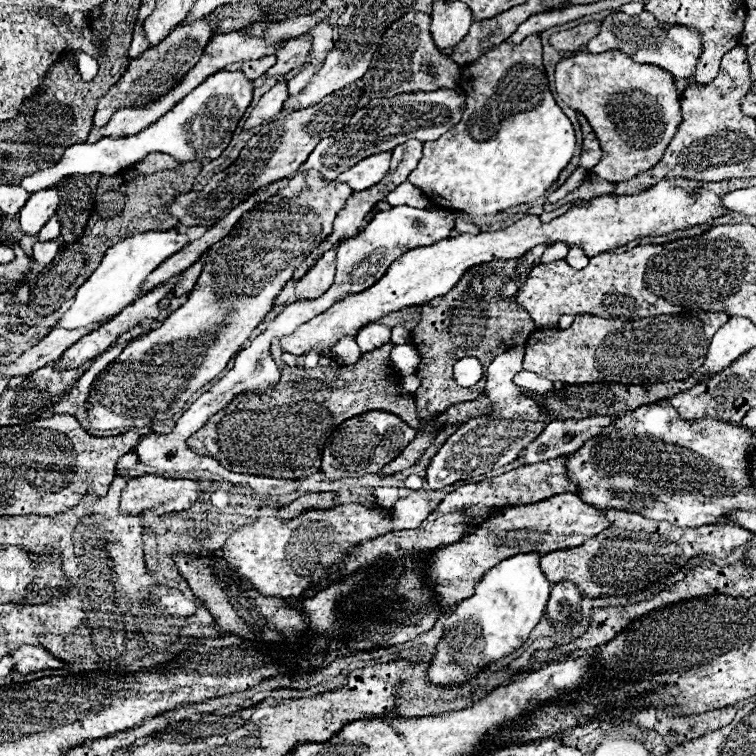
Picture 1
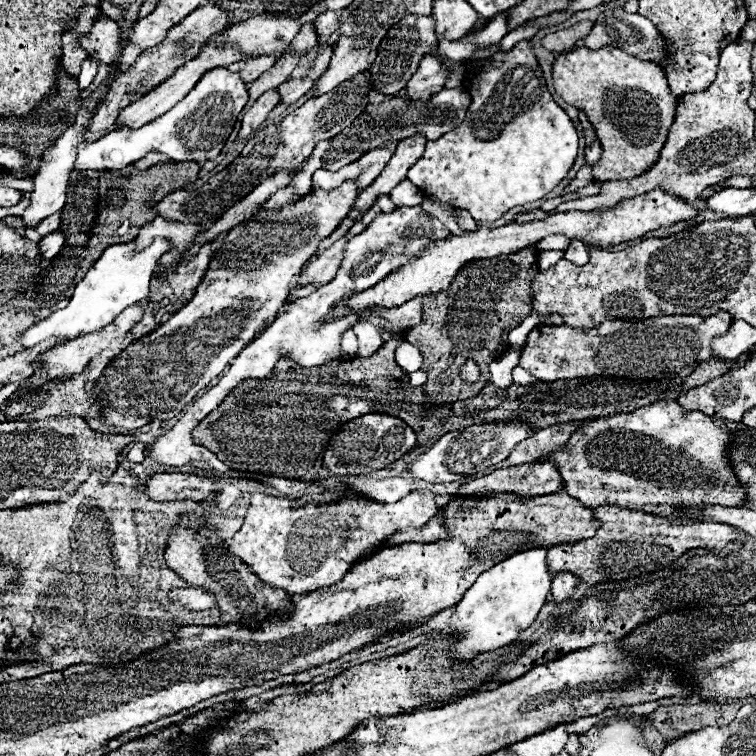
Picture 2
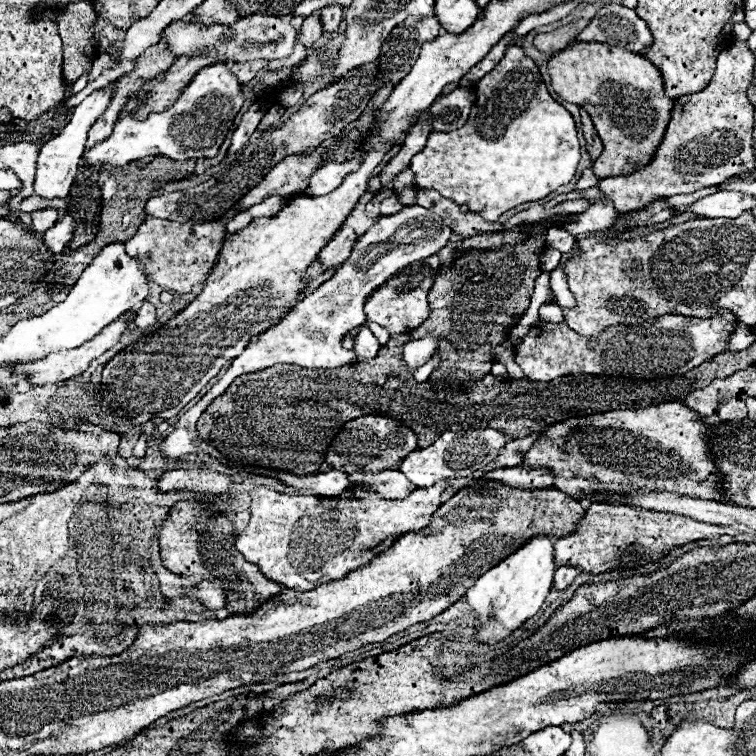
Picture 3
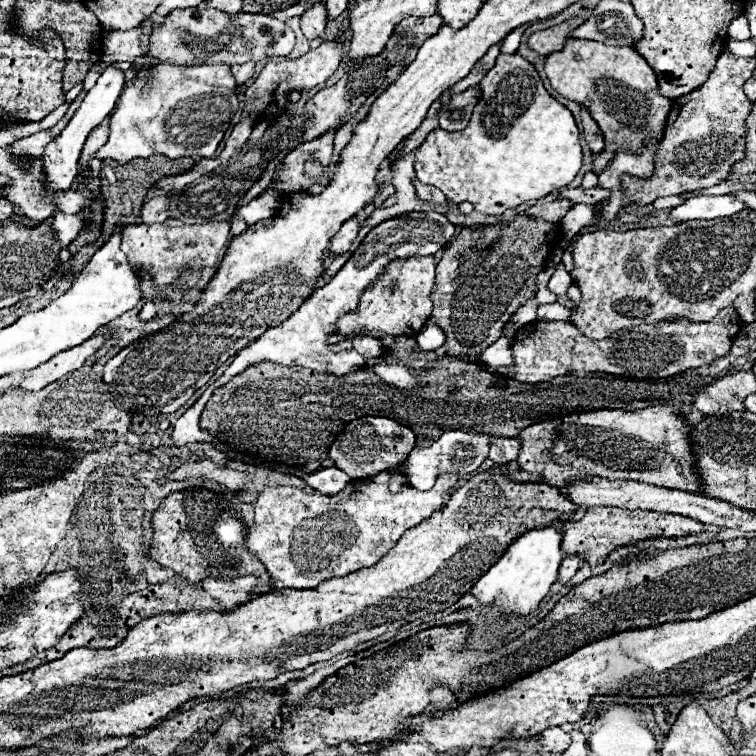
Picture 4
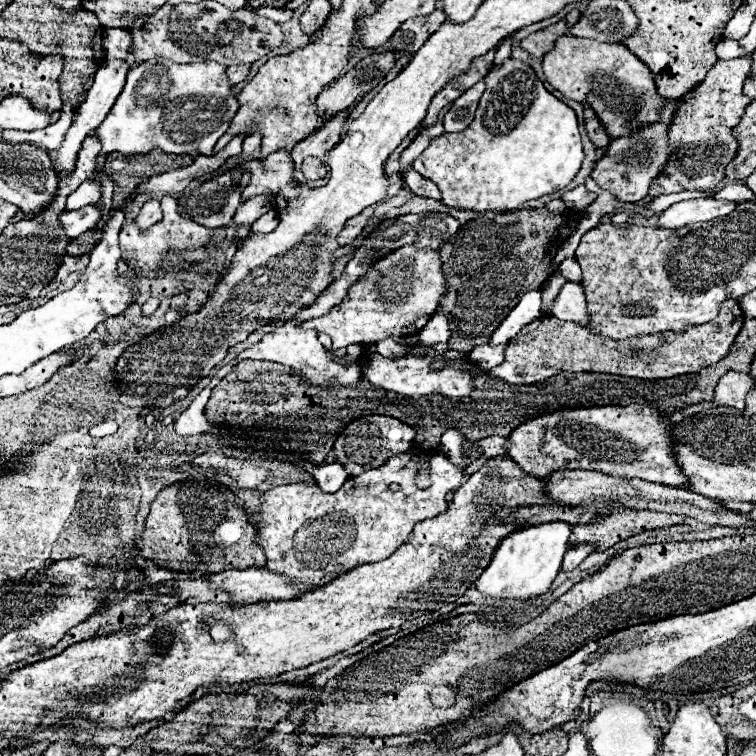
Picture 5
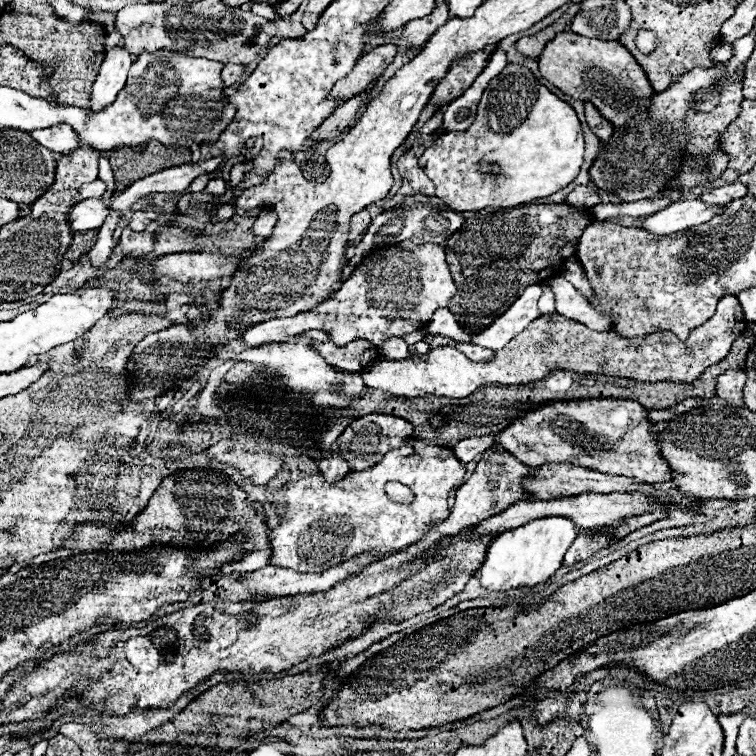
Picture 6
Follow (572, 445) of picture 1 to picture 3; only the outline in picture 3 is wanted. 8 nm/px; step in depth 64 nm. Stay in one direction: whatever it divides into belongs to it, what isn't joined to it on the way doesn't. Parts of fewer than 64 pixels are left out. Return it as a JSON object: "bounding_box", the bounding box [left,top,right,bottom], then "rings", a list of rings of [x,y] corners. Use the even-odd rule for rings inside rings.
{"bounding_box":[496,434,538,466],"rings":[[[532,434],[532,436],[526,436],[526,438],[516,438],[516,440],[508,442],[504,446],[504,450],[500,452],[500,456],[496,458],[496,462],[500,466],[516,466],[516,464],[520,464],[534,442],[538,442],[538,434]]]}

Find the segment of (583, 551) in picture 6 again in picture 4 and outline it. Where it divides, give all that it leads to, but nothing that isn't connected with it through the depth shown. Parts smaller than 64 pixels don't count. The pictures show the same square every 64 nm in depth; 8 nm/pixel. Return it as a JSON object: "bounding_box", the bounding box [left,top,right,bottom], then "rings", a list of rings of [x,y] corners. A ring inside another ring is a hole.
{"bounding_box":[558,556,582,584],"rings":[[[568,556],[562,566],[560,566],[560,572],[558,572],[558,582],[560,584],[566,584],[578,570],[582,568],[582,558],[576,558],[576,556]]]}

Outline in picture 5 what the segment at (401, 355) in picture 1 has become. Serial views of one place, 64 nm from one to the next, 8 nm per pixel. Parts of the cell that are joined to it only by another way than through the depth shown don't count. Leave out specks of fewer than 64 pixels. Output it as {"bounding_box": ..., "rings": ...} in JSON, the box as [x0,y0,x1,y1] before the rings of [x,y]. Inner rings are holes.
{"bounding_box":[418,314,450,346],"rings":[[[436,314],[428,320],[428,324],[420,330],[418,342],[426,346],[434,346],[440,342],[448,342],[450,332],[448,332],[448,320],[444,314]]]}

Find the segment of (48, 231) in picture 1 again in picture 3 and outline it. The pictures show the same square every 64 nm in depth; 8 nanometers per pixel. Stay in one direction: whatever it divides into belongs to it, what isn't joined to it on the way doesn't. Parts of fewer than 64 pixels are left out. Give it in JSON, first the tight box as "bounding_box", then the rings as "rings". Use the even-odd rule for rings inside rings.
{"bounding_box":[32,208,58,232],"rings":[[[48,208],[42,212],[32,212],[32,228],[34,232],[46,232],[48,228],[52,228],[58,222],[58,210]]]}

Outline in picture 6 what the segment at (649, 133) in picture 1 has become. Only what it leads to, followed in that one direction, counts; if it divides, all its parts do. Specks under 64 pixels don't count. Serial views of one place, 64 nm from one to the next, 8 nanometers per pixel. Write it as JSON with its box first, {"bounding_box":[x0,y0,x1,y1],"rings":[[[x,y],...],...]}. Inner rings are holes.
{"bounding_box":[538,32,654,128],"rings":[[[558,32],[556,38],[546,44],[538,62],[542,76],[550,84],[576,100],[592,102],[598,112],[612,122],[614,128],[620,128],[622,124],[626,124],[628,118],[646,112],[650,96],[654,96],[654,88],[644,76],[646,72],[618,40],[606,42],[584,38],[572,32]]]}

